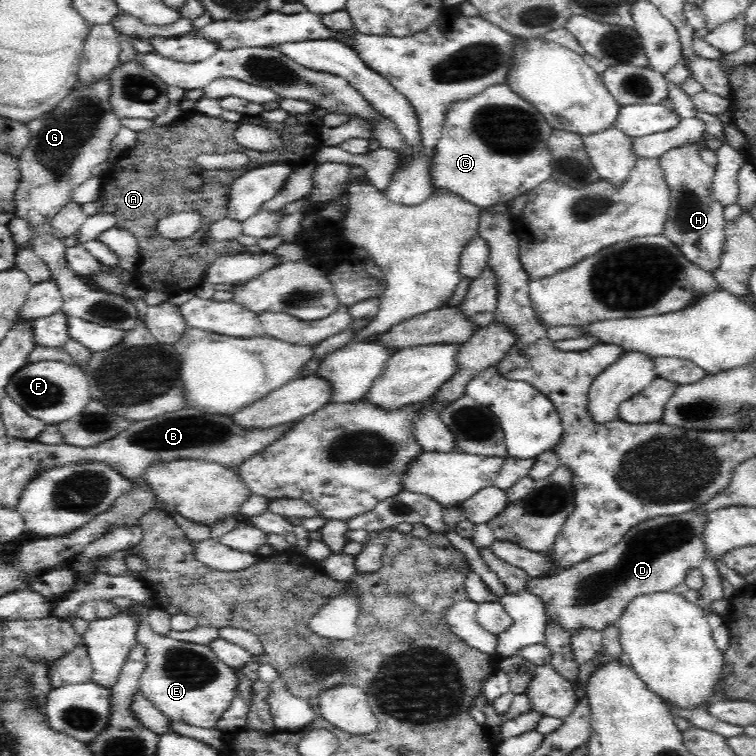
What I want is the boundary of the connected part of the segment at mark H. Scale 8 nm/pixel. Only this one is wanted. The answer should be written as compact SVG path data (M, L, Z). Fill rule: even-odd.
M696 144L681 147L662 155L662 165L666 169L666 182L670 187L670 202L661 235L676 247L683 257L705 274L714 276L716 270L724 266L724 254L726 254L726 219L723 217L724 207L718 202L714 194L714 176L716 169L706 165L698 155Z

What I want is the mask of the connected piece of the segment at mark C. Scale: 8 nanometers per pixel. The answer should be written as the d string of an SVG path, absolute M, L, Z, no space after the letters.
M508 85L485 88L472 100L452 104L447 114L442 137L433 147L429 163L433 194L453 194L481 209L509 202L551 178L547 141L553 128Z

